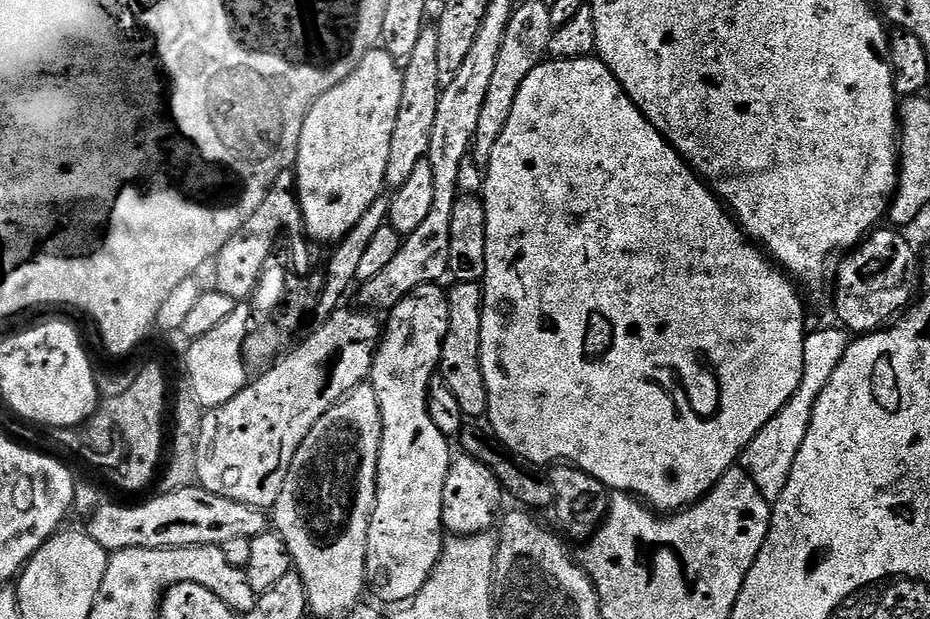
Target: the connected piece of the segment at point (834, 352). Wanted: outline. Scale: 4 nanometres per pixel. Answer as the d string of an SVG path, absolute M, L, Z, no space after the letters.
M835 327L820 328L817 332L809 331L805 335L802 350L804 363L802 382L798 390L794 390L790 402L786 402L786 406L782 406L782 410L778 410L778 414L774 414L774 418L770 418L770 422L766 422L762 430L758 430L758 434L754 434L754 438L744 449L742 467L750 474L750 478L754 478L754 484L758 486L762 498L770 502L782 498L782 490L786 490L786 482L790 482L790 470L794 470L794 458L798 458L798 450L802 450L802 442L806 442L806 430L810 430L810 418L814 414L818 394L826 390L826 382L830 382L830 374L838 370L838 362L842 362L842 354L846 354L848 349L849 333L843 327Z

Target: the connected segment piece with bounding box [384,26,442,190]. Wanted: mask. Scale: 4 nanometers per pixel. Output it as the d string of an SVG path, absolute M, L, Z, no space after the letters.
M425 26L409 65L402 69L402 106L398 106L398 122L394 122L394 138L390 138L390 158L386 162L384 187L388 190L401 188L410 178L410 173L418 167L418 162L428 159L430 134L434 134L434 118L438 115L438 102L442 91L440 80L440 48L442 41L438 38L435 27Z

